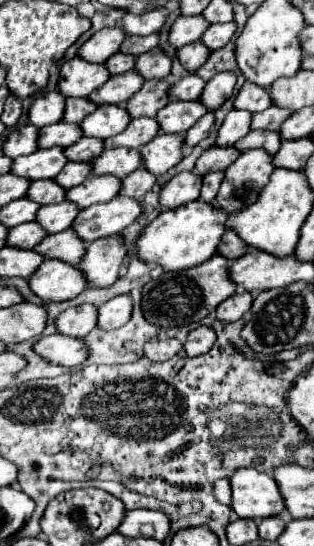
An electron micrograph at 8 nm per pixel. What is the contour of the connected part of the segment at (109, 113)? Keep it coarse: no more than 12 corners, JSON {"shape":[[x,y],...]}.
{"shape":[[106,104],[86,116],[84,136],[106,140],[132,118],[124,106]]}

